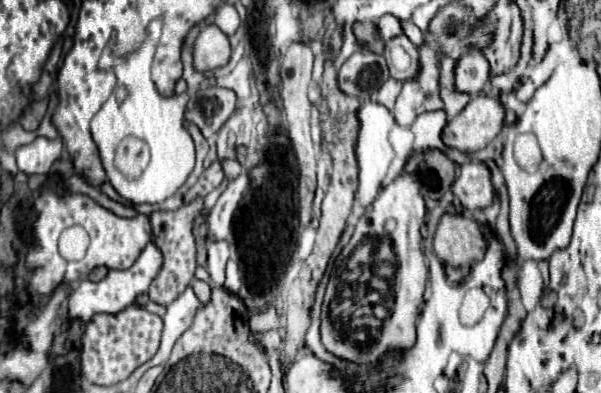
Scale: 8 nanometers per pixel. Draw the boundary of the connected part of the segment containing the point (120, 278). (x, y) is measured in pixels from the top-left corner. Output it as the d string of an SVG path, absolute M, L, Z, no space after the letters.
M149 242L143 252L139 254L137 262L127 268L127 270L109 270L107 276L101 280L101 282L87 282L83 280L71 294L71 300L69 300L69 320L91 320L93 314L99 314L99 312L121 312L123 308L131 306L135 302L135 298L143 292L147 292L151 280L157 276L159 268L161 268L161 252L159 248L155 248L153 242Z

